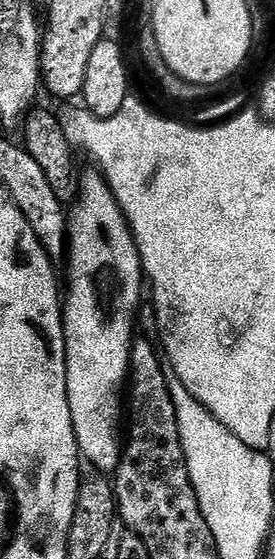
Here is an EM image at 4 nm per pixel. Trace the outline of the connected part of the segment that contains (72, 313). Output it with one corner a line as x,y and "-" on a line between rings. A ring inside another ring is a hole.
93,174
81,176
78,198
68,211
70,280
67,283
65,280
64,283
62,313
62,328
66,338
66,392
81,458
85,462
87,459
94,466
95,472
113,473
118,470
118,461
122,458
118,418
121,415
123,418
124,415
123,384
127,382
130,374
130,347
136,338
134,318
139,318
140,304
143,302
144,272
138,243
130,232
125,213
120,209
112,189
101,174

